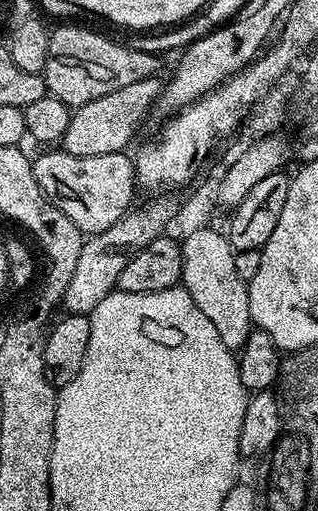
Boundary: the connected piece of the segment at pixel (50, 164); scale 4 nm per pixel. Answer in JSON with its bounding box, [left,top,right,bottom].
[32,148,135,235]

